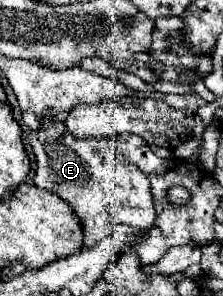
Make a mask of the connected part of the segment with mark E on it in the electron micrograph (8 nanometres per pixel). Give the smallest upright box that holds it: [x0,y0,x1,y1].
[29,121,155,251]

